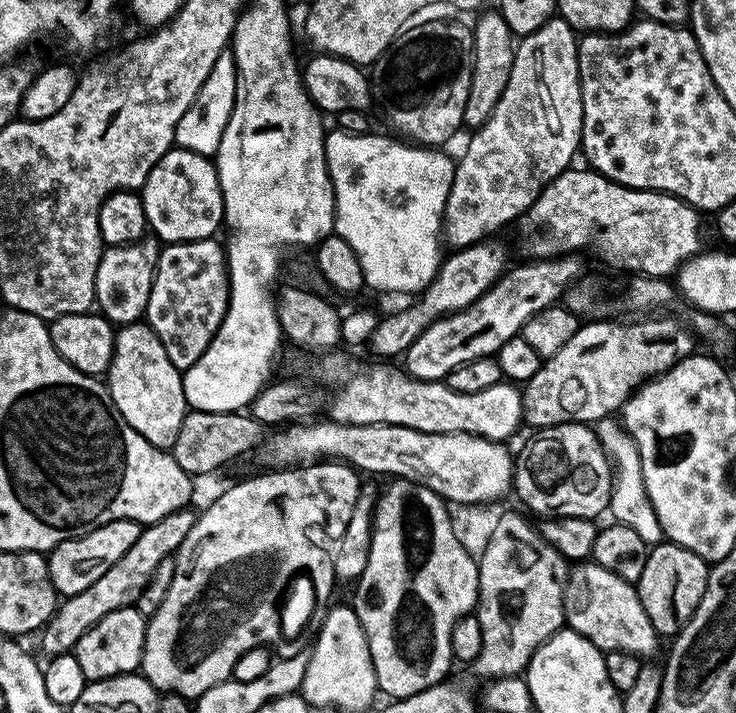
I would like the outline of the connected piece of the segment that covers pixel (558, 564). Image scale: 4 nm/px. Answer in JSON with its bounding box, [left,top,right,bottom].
[474,511,570,678]

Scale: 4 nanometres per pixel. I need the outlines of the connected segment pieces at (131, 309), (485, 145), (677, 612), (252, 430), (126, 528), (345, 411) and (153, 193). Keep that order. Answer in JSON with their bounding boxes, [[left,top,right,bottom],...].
[[95,238,161,325],[442,18,582,250],[635,542,709,637],[171,410,266,478],[47,518,141,598],[330,362,524,442],[142,147,224,244]]

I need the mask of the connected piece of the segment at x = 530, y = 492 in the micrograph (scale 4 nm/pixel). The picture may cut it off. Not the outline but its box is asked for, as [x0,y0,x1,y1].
[514,424,614,518]

